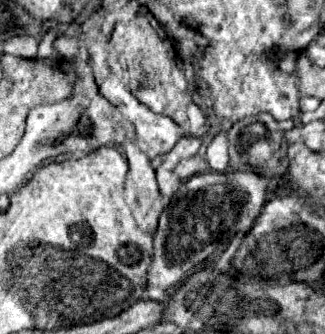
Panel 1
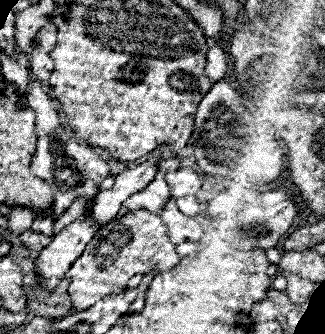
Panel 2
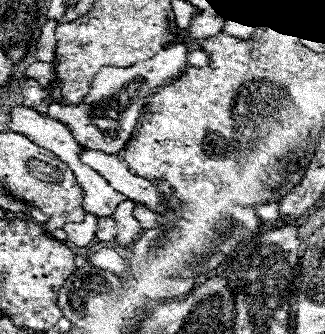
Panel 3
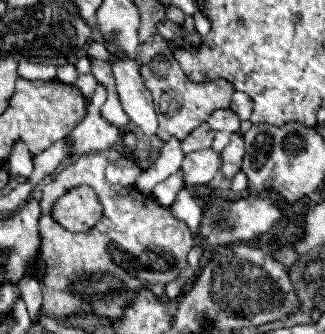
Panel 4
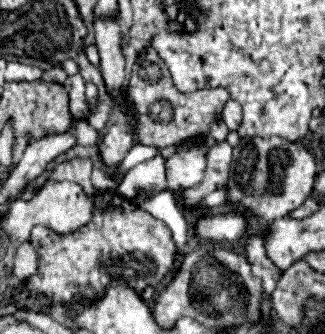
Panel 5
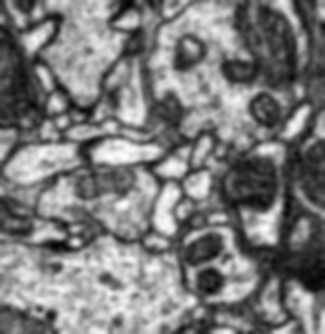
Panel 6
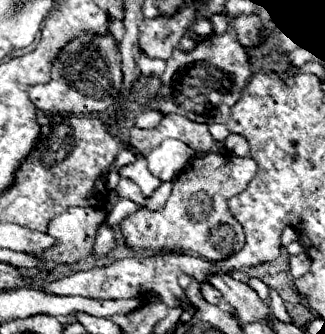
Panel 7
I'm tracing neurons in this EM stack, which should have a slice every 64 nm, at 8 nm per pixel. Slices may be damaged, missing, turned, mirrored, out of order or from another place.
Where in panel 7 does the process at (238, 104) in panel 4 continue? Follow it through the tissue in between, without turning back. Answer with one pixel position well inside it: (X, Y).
(235, 145)

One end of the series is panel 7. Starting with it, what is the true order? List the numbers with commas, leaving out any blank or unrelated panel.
7, 5, 4, 6, 2, 3, 1

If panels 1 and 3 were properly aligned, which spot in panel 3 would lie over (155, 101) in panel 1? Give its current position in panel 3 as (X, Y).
(68, 188)

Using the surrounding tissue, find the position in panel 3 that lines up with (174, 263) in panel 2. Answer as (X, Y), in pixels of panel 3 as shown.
(45, 233)

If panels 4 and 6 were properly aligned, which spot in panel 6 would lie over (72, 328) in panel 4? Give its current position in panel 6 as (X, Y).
(296, 3)

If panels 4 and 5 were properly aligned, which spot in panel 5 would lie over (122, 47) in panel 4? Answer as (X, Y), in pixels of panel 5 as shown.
(112, 49)

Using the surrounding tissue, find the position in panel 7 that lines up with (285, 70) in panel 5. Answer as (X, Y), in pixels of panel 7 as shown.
(304, 130)

